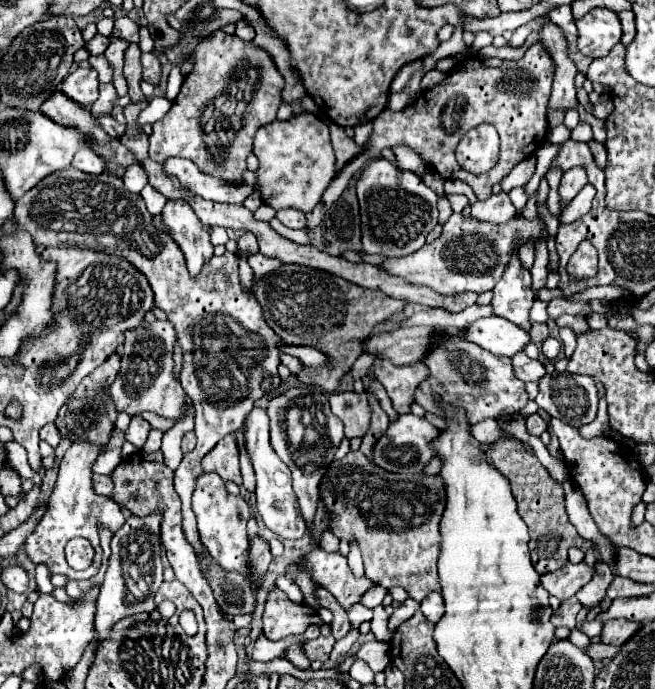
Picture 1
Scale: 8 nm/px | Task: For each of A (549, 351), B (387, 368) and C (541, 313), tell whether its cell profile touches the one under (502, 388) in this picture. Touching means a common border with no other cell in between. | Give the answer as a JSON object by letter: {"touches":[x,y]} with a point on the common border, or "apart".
{"A":"apart","B":{"touches":[423,380]},"C":"apart"}

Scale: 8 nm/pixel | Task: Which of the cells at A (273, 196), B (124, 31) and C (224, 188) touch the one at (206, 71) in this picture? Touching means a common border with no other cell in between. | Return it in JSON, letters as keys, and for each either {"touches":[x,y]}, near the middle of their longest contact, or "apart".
{"A":{"touches":[257,130]},"B":"apart","C":{"touches":[201,170]}}

